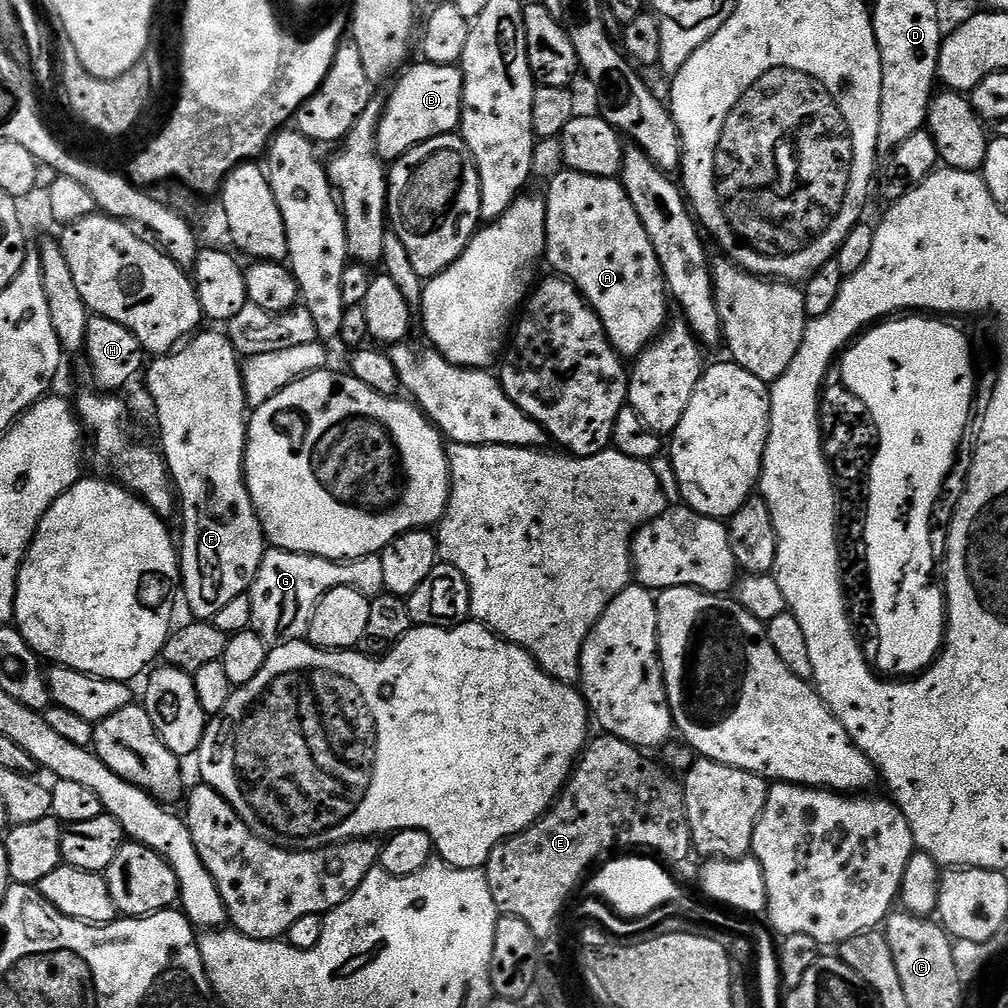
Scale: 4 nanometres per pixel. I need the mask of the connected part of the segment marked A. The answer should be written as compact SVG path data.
M561 170L547 181L546 188L546 264L556 271L553 273L557 277L572 281L583 294L585 302L598 314L612 349L621 358L639 356L669 323L670 297L660 263L654 254L654 246L650 246L650 234L646 234L646 226L642 226L638 210L634 210L624 185L616 178L607 180L581 172Z

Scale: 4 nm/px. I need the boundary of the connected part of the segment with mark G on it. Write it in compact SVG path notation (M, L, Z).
M269 547L250 589L251 631L258 633L269 646L303 641L308 635L310 618L314 618L314 610L325 594L335 588L353 588L369 598L379 596L384 592L382 577L382 558L379 554L337 562L321 556L308 556L304 552Z

